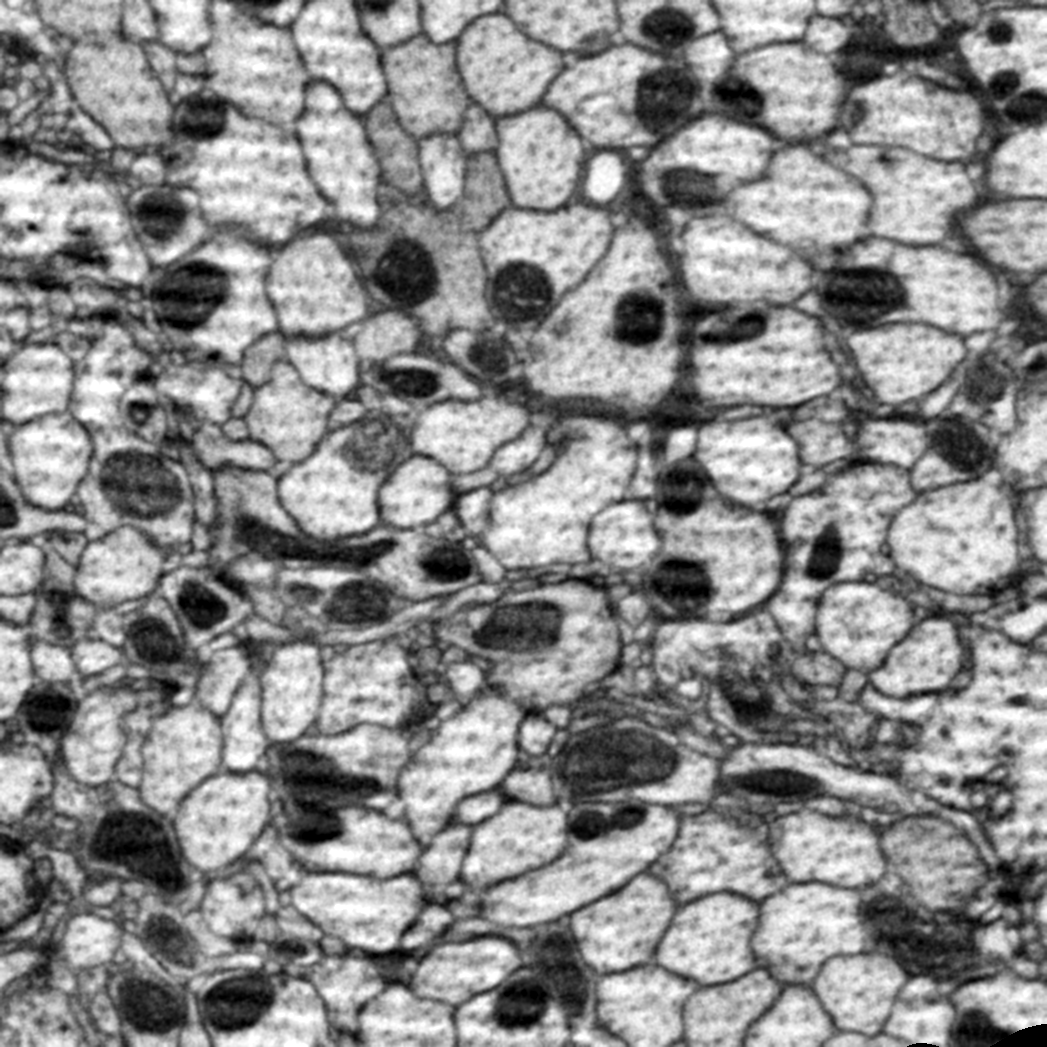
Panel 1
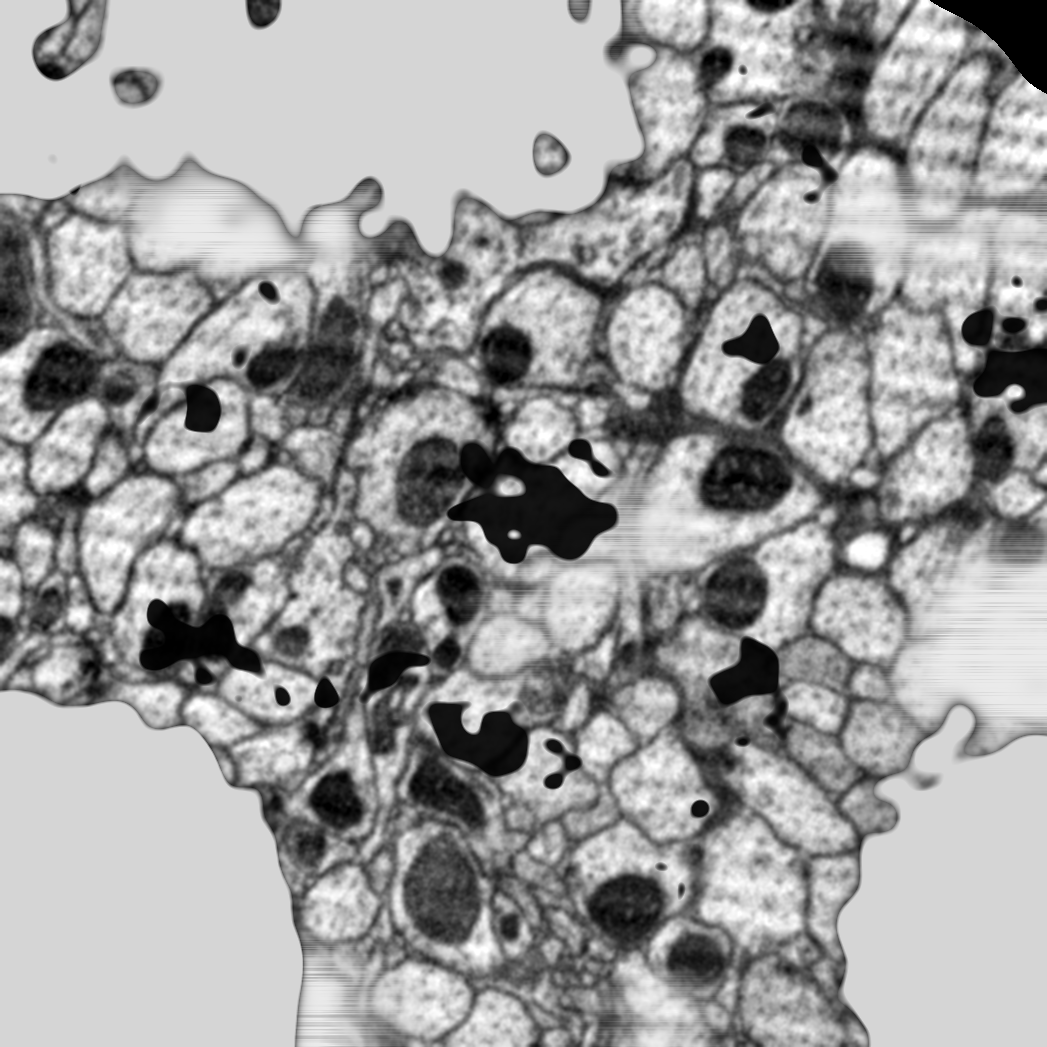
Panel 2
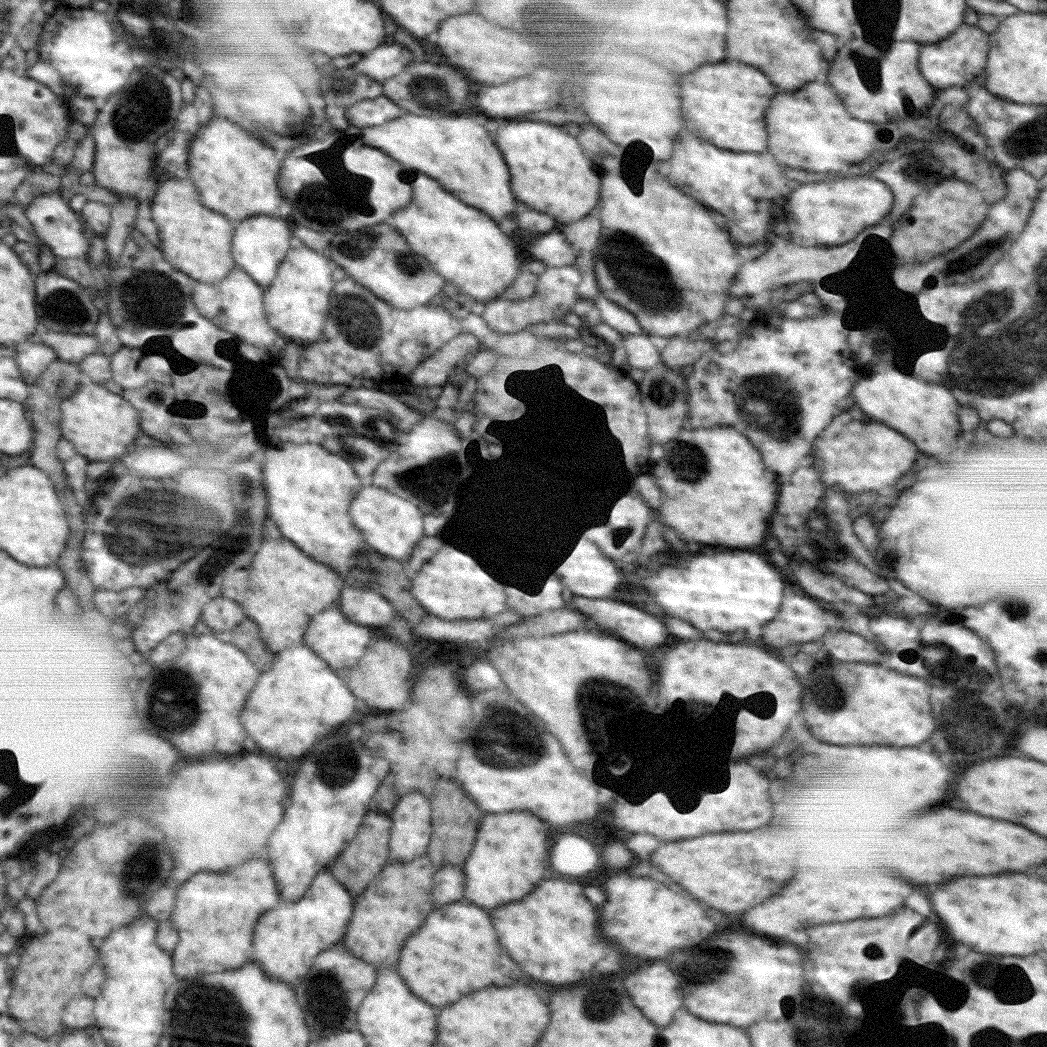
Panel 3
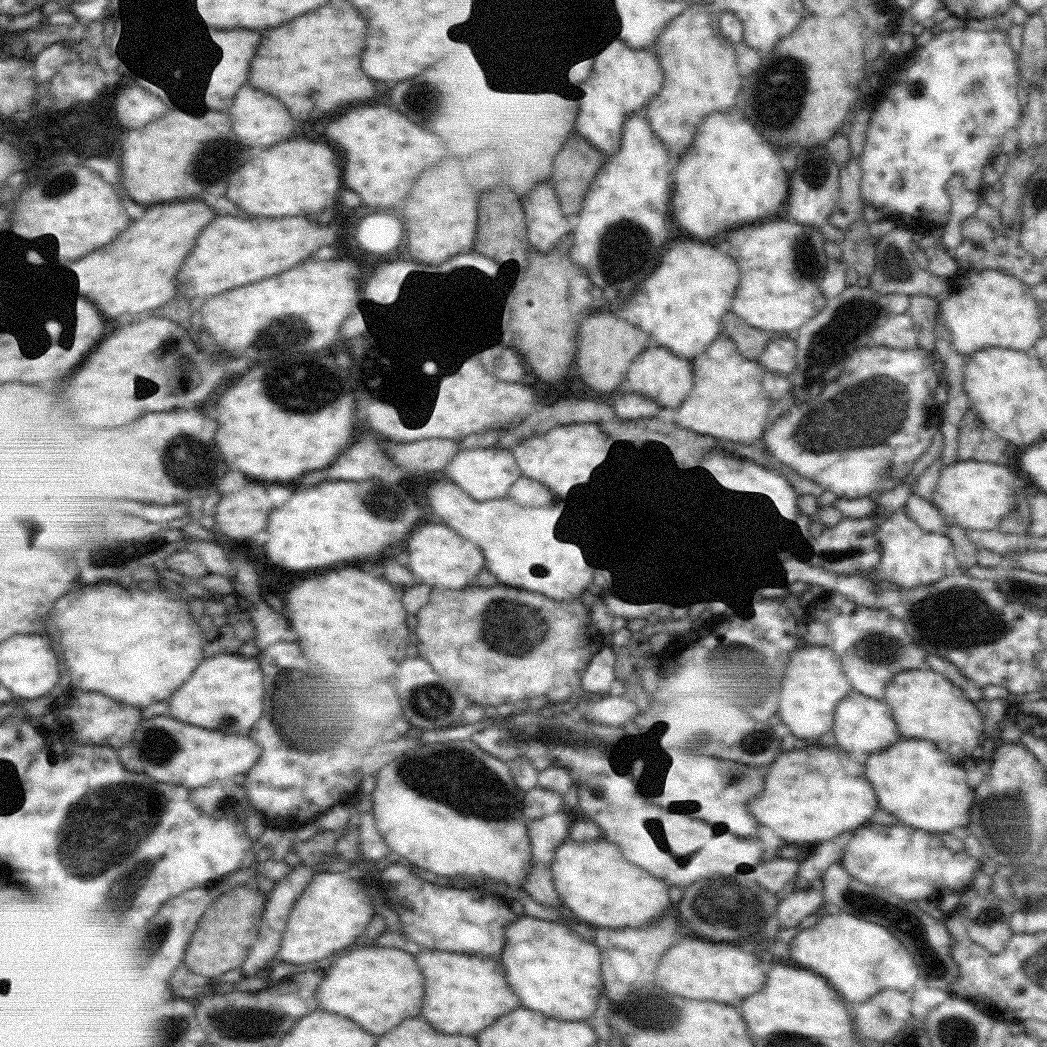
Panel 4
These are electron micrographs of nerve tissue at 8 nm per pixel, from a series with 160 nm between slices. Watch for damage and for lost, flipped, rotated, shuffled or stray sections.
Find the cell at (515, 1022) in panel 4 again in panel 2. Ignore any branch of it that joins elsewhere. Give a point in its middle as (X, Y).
(88, 260)

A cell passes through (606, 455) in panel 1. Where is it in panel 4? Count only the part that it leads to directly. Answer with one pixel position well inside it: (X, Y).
(551, 550)

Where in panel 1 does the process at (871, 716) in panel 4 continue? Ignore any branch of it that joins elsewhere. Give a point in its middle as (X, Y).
(244, 741)

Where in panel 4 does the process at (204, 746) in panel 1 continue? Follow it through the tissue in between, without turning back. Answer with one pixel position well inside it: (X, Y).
(926, 707)

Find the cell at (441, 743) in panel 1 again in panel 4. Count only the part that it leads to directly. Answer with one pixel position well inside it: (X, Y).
(702, 788)

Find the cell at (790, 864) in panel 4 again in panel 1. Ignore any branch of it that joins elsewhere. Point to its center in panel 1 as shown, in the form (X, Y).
(289, 919)

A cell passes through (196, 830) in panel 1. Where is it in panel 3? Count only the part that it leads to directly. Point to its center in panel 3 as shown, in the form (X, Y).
(236, 174)

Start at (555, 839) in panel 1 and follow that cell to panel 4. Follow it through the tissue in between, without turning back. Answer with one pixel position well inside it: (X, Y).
(591, 879)

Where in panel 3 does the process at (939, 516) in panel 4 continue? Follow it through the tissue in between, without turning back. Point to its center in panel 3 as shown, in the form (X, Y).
(154, 403)

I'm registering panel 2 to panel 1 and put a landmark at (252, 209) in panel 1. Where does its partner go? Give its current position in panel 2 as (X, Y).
(737, 879)

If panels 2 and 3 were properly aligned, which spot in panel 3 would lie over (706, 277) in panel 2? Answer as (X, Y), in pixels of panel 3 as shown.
(804, 647)

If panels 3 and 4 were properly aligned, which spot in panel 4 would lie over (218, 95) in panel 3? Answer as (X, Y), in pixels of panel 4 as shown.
(942, 840)

